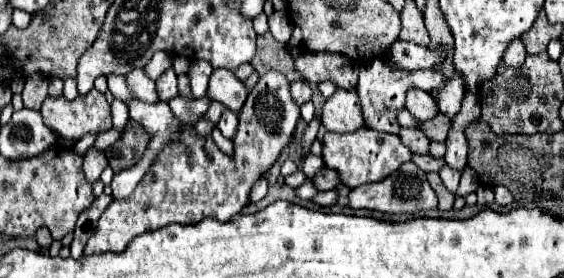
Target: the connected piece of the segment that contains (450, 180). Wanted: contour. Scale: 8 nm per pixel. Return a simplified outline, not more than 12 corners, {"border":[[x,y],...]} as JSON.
{"border":[[443,165],[439,171],[443,185],[449,187],[451,193],[459,187],[457,171],[449,165]]}

